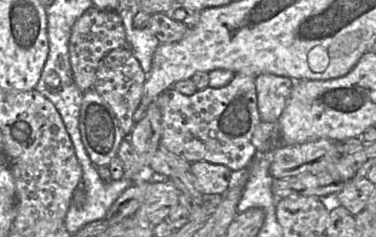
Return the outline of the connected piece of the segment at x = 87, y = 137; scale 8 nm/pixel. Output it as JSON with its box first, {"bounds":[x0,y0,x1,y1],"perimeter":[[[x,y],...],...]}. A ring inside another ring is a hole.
{"bounds":[79,88,125,166],"perimeter":[[[93,88],[83,94],[79,130],[85,150],[95,166],[108,166],[125,138],[110,105]]]}

